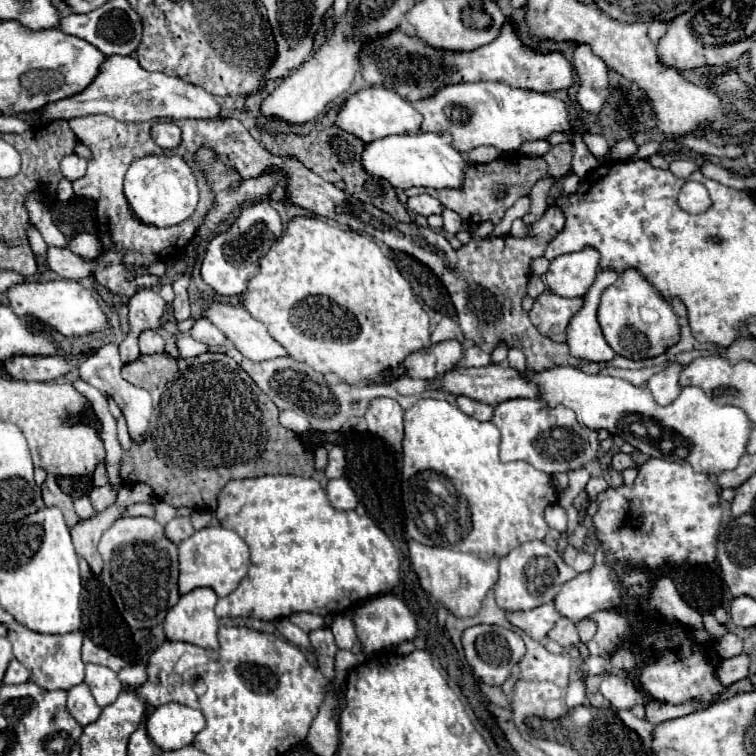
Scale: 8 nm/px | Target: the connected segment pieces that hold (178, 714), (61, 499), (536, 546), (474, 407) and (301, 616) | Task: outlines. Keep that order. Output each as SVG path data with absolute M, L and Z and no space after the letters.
M169 702L151 712L145 728L161 750L179 750L189 746L205 728L205 716L197 708Z
M47 474L47 480L43 482L41 490L43 490L43 500L45 500L45 504L47 504L47 506L57 506L57 508L63 512L63 518L65 518L65 522L67 522L69 526L73 526L73 524L79 522L79 516L77 516L75 510L73 510L73 500L71 500L71 496L67 496L67 494L59 488L59 484L57 484L57 480L55 480L53 474Z
M533 540L533 542L525 542L517 548L513 548L505 558L501 558L499 562L499 580L495 584L495 598L497 598L497 606L505 612L519 612L519 610L531 610L537 608L541 604L551 602L559 588L575 578L577 572L571 570L561 554L547 546L541 540Z
M457 396L457 406L459 406L465 414L469 414L469 416L481 420L481 422L487 422L487 420L491 420L491 416L493 416L493 406L483 404L483 402L477 402L477 400L471 400L471 398L467 398L467 396Z
M295 612L295 614L289 616L289 620L293 624L297 624L303 632L311 632L311 630L317 630L317 628L323 628L325 626L323 616L311 614L311 612Z

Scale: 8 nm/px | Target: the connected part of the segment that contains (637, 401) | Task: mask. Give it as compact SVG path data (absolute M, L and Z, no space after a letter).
M571 366L529 372L529 376L531 382L539 386L541 400L545 400L549 406L563 404L577 414L579 424L591 430L605 428L611 434L617 434L621 426L619 422L625 416L625 442L651 458L663 458L669 462L685 460L693 466L695 472L713 476L725 470L733 470L737 460L745 454L745 446L751 434L751 422L747 414L737 406L715 404L701 388L683 388L677 400L673 400L669 406L655 406L647 384L633 386L621 378L585 374Z

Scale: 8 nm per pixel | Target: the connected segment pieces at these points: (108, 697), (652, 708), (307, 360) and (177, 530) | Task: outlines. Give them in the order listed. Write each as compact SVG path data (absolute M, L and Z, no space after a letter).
M87 664L83 682L91 688L91 692L101 708L113 704L123 688L121 680L117 678L117 672L113 672L111 668L99 666L99 664Z
M653 700L653 702L647 704L647 720L659 724L659 722L665 722L665 720L673 720L673 718L679 718L679 716L687 716L687 714L695 712L699 706L701 706L699 700L689 700L689 702L679 704L679 706Z
M311 215L311 216L299 216L293 218L285 230L285 234L281 236L281 240L277 240L271 250L267 252L267 256L261 260L261 272L249 282L249 288L247 292L243 294L245 298L245 308L247 312L263 322L269 330L269 334L291 354L293 360L297 362L303 362L303 364L309 364L311 368L315 368L317 372L321 374L327 374L327 372L333 372L339 376L341 382L347 382L347 384L359 384L359 386L371 386L371 384L379 384L379 382L385 382L385 376L383 372L389 370L389 368L397 368L401 366L409 354L417 352L417 350L423 350L423 348L429 348L431 346L431 324L429 324L429 318L427 318L427 312L421 308L421 304L417 302L417 296L413 294L409 282L401 276L401 272L397 270L397 266L393 264L391 258L387 258L381 248L372 241L371 237L355 232L349 227L341 227L335 220L331 220L325 217Z
M183 516L173 518L173 520L165 526L165 536L167 536L171 542L175 542L175 544L179 544L179 542L185 540L185 538L189 538L193 532L195 532L195 530L193 530L193 526L191 526L191 518L183 518Z

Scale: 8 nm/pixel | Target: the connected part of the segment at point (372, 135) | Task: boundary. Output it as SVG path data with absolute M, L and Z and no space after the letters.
M369 86L365 90L355 92L347 98L343 110L337 116L337 126L343 128L349 134L359 136L363 142L375 142L391 134L419 134L423 116L401 96L397 96L395 90L387 90L383 86Z

